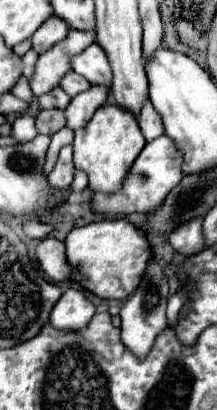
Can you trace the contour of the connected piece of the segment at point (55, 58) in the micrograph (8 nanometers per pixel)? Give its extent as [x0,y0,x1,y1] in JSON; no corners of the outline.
[28,30,94,96]

